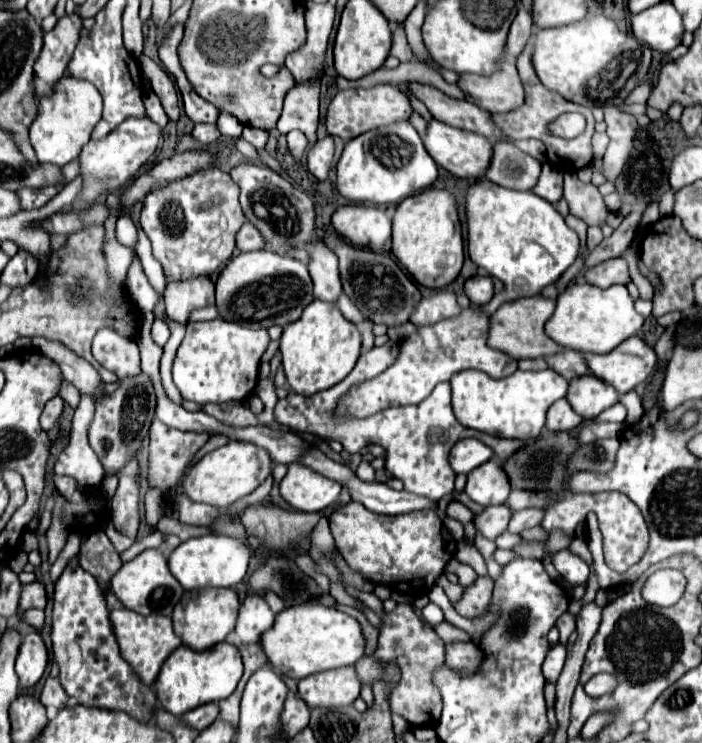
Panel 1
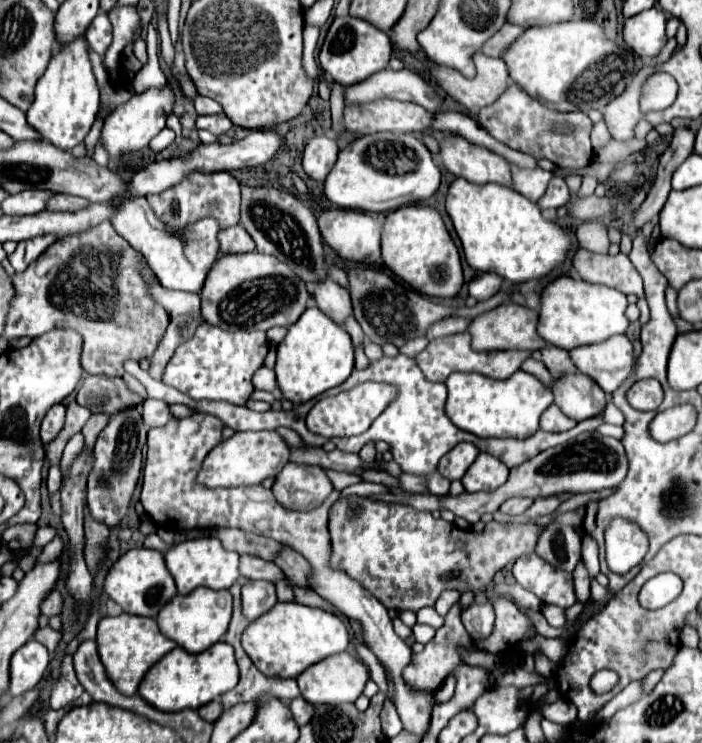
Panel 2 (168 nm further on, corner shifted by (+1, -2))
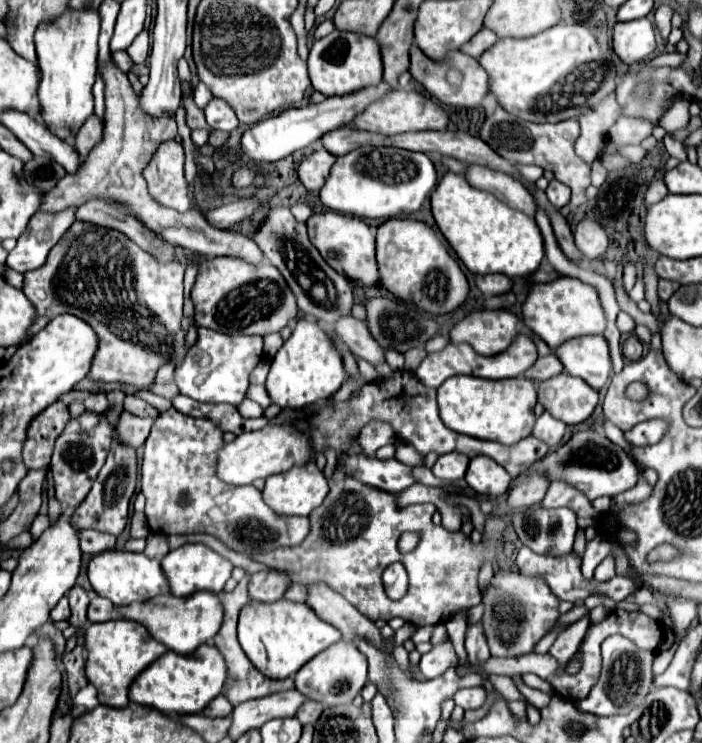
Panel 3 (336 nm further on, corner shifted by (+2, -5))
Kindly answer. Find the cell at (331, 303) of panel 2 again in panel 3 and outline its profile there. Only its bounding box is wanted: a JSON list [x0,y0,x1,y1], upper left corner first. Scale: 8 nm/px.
[334,315,386,365]

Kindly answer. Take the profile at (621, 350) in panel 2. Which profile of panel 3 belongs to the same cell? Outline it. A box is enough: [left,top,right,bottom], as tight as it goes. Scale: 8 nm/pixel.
[554,335,610,389]

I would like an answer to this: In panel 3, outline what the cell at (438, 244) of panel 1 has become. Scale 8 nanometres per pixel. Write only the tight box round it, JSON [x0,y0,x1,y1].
[376,221,470,315]

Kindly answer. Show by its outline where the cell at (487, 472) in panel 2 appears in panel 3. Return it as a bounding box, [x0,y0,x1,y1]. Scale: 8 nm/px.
[466,455,512,495]

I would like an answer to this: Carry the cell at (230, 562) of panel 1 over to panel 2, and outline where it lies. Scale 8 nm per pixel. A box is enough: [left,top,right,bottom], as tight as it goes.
[165,536,239,594]

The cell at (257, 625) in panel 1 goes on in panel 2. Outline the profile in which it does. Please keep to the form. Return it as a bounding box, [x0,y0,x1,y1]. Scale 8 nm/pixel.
[241,580,277,622]

